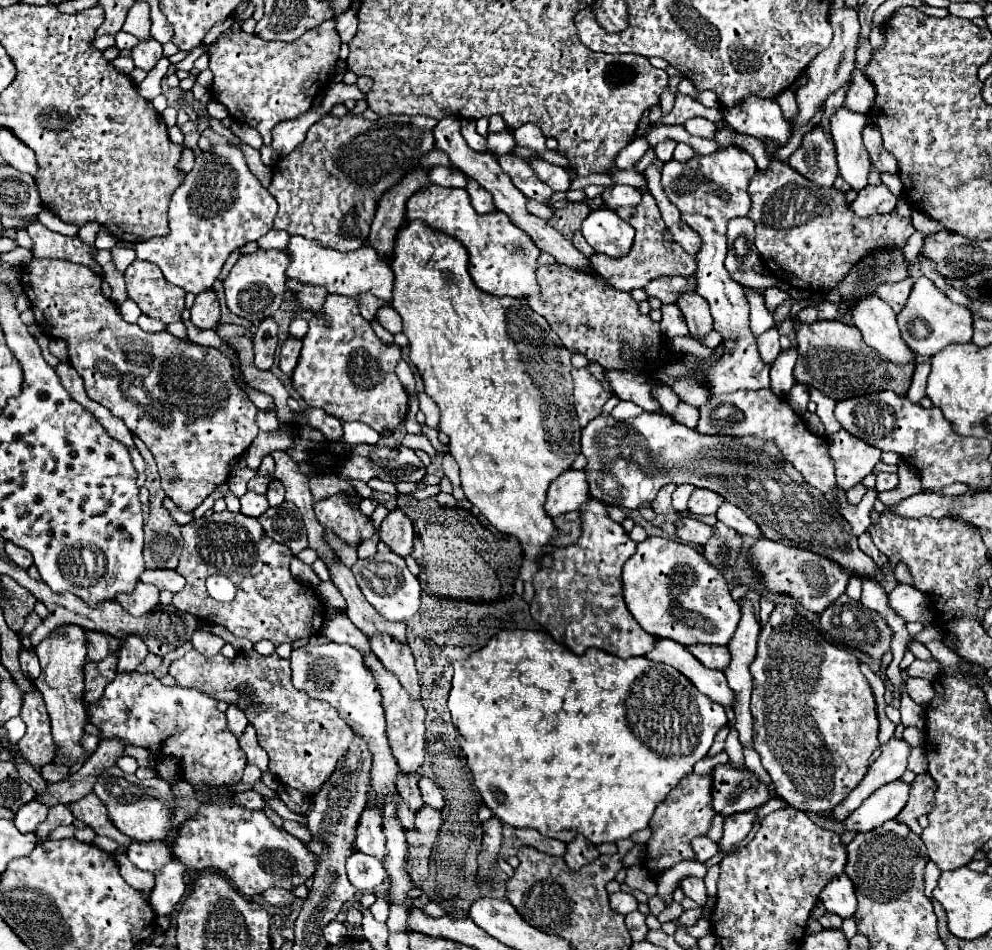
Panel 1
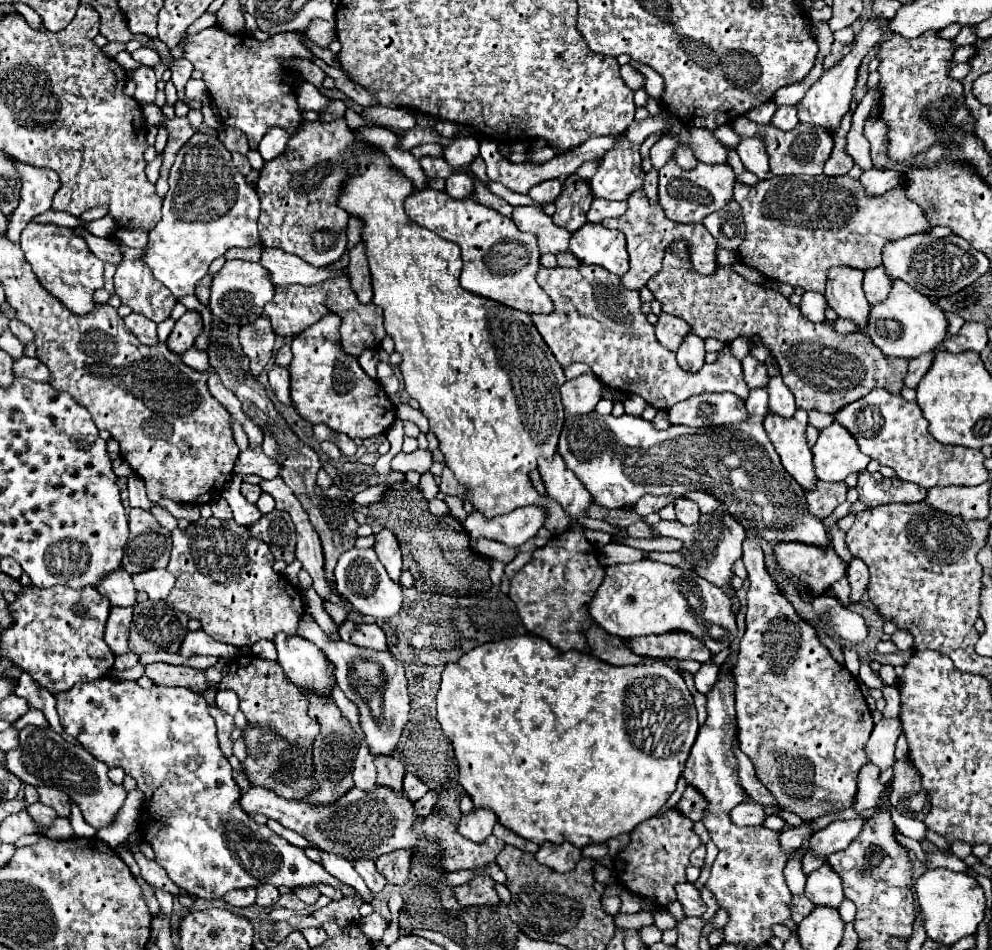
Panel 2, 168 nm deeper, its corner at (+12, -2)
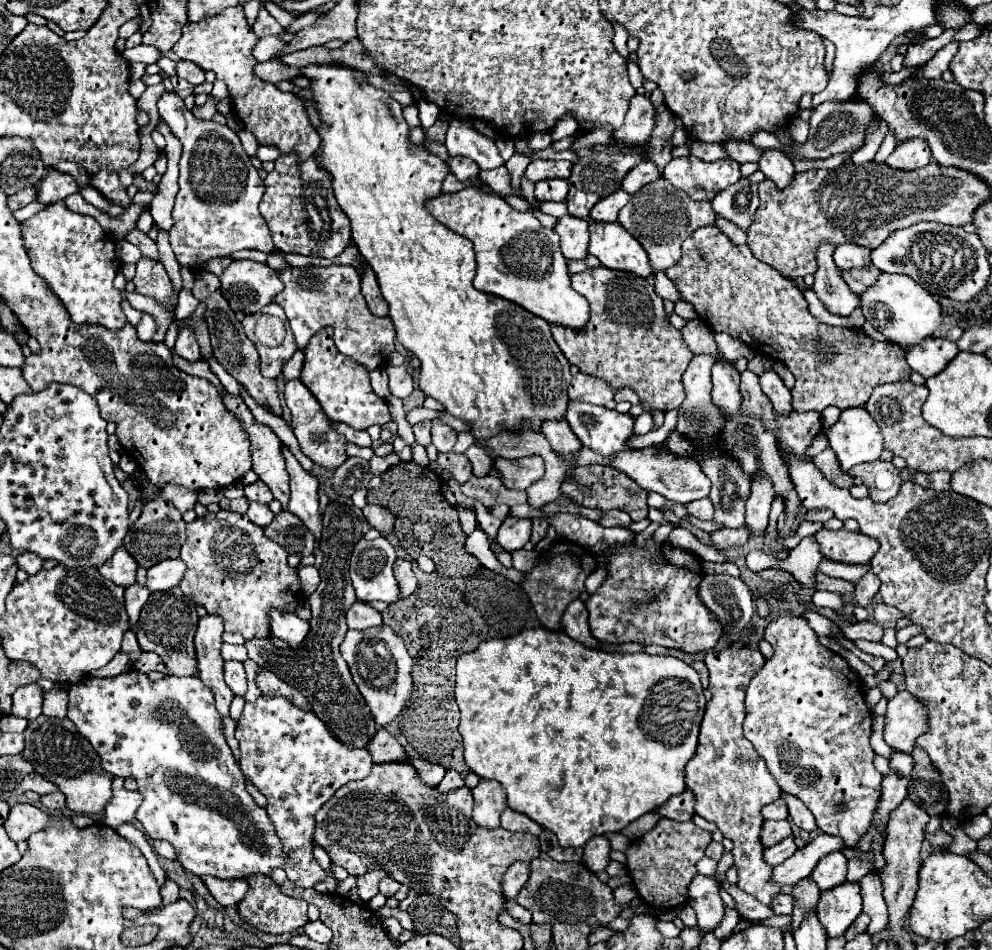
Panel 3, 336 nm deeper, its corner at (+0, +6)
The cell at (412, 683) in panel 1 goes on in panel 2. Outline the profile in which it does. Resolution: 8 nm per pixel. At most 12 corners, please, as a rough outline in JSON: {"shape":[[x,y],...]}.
{"shape":[[342,622],[344,642],[370,650],[388,650],[386,636],[376,624]]}

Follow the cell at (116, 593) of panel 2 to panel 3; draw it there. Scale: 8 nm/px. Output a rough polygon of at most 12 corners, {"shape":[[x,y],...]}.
{"shape":[[124,548],[98,568],[126,588],[136,582],[138,564]]}

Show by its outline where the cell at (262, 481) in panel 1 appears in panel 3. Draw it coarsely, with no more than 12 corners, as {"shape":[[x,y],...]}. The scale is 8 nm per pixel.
{"shape":[[262,480],[248,484],[244,494],[248,500],[262,504],[272,502],[272,492]]}

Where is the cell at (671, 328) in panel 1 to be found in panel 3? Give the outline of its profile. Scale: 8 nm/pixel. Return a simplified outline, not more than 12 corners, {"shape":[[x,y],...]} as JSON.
{"shape":[[700,318],[688,320],[680,332],[692,354],[722,354],[712,330]]}

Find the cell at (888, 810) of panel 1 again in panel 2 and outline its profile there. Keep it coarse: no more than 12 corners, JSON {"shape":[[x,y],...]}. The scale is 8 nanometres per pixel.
{"shape":[[862,818],[836,820],[812,834],[816,858],[844,850],[858,836]]}

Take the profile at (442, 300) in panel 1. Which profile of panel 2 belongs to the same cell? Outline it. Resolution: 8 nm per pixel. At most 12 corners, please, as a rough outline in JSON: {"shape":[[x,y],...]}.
{"shape":[[354,130],[360,236],[446,466],[522,508],[564,424],[530,316],[466,292],[460,248]]}

